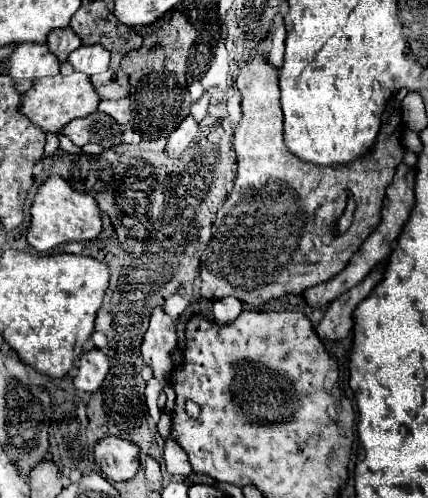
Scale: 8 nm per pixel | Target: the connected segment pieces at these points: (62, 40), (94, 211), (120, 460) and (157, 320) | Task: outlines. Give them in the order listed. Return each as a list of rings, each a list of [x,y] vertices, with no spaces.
[[[62,28],[58,32],[50,32],[46,44],[48,44],[50,52],[58,56],[60,64],[66,62],[66,58],[70,56],[70,52],[74,52],[76,48],[82,46],[82,42],[78,40],[78,36],[74,36],[74,32],[70,32],[70,28]]]
[[[60,176],[46,178],[30,204],[30,226],[26,240],[36,252],[46,252],[56,248],[64,242],[80,242],[80,240],[92,240],[100,234],[102,220],[98,204],[92,196],[80,194],[70,188],[70,184]]]
[[[102,438],[94,446],[94,460],[98,468],[112,480],[124,482],[134,478],[140,468],[138,446],[122,438]]]
[[[156,306],[150,316],[150,326],[144,334],[144,342],[140,346],[142,358],[152,366],[154,378],[166,380],[170,370],[174,368],[170,360],[170,352],[178,346],[178,336],[176,336],[176,326],[174,320],[160,308]]]

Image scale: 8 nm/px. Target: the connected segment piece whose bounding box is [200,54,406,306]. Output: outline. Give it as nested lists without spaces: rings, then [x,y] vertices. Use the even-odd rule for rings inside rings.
[[[256,54],[248,58],[238,72],[236,86],[242,94],[242,118],[234,128],[234,148],[238,154],[238,172],[234,180],[234,190],[224,202],[222,210],[216,214],[212,226],[212,238],[202,252],[200,262],[200,294],[208,300],[220,300],[226,296],[236,296],[246,304],[260,306],[270,298],[280,298],[288,292],[300,296],[306,288],[328,282],[336,274],[340,274],[354,252],[362,246],[362,242],[376,230],[380,224],[380,210],[386,194],[386,186],[392,182],[396,166],[402,162],[404,144],[400,138],[398,152],[398,130],[402,136],[402,106],[392,106],[394,96],[388,98],[386,110],[390,118],[382,122],[376,142],[372,150],[350,164],[344,166],[316,166],[300,160],[284,146],[284,128],[282,128],[282,110],[280,110],[280,88],[278,88],[278,68],[268,62],[264,54]],[[348,198],[354,200],[354,222],[346,234],[334,236],[334,222],[346,210]]]

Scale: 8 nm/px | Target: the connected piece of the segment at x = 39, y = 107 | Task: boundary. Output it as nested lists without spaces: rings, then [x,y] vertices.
[[[56,74],[56,76],[50,76],[50,78],[42,78],[42,80],[36,80],[32,84],[32,88],[28,92],[22,94],[22,100],[20,100],[20,112],[32,122],[36,124],[40,130],[44,130],[46,134],[48,132],[60,132],[64,128],[64,124],[68,124],[70,120],[76,120],[76,118],[84,118],[88,114],[92,114],[96,110],[100,102],[100,96],[94,92],[92,84],[90,84],[90,78],[86,74],[70,74],[70,76],[62,76],[62,74]]]

